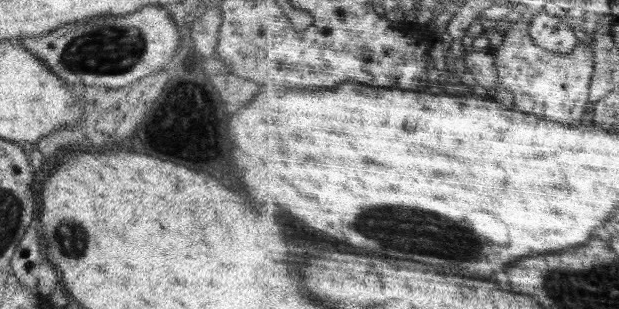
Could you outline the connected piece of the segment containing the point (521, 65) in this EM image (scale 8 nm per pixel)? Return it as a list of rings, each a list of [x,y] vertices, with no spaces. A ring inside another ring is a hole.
[[[516,19],[516,25],[512,25],[512,31],[504,36],[504,42],[499,49],[489,49],[490,53],[496,56],[496,69],[498,69],[500,81],[503,86],[514,92],[516,109],[538,117],[549,118],[550,121],[579,126],[584,119],[584,113],[588,111],[588,105],[590,105],[590,87],[592,87],[592,77],[596,73],[594,51],[586,43],[579,43],[577,49],[572,53],[548,51],[536,42],[531,29],[531,24],[518,23],[518,19]]]

